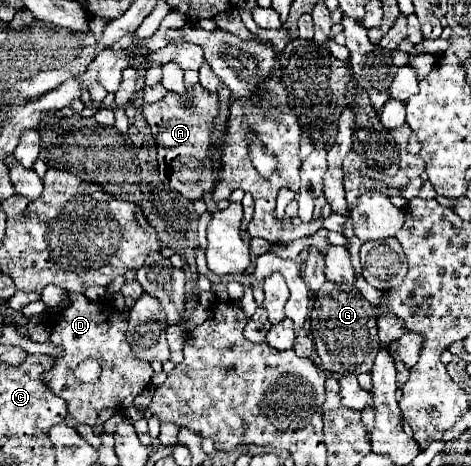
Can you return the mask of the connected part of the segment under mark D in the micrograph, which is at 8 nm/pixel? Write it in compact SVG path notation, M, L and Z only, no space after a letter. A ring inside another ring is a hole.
M75 292L69 294L69 300L71 304L55 316L51 338L49 338L53 344L63 346L63 356L57 358L55 368L45 372L43 380L49 382L51 390L67 402L69 416L77 424L95 426L101 410L105 408L125 410L135 400L135 396L139 396L149 386L153 368L149 362L139 360L133 354L125 338L127 320L121 318L121 312L117 308L113 308L105 300L91 302L83 294L75 294ZM87 358L99 362L101 366L101 374L93 382L81 382L73 376L77 364L81 364Z

